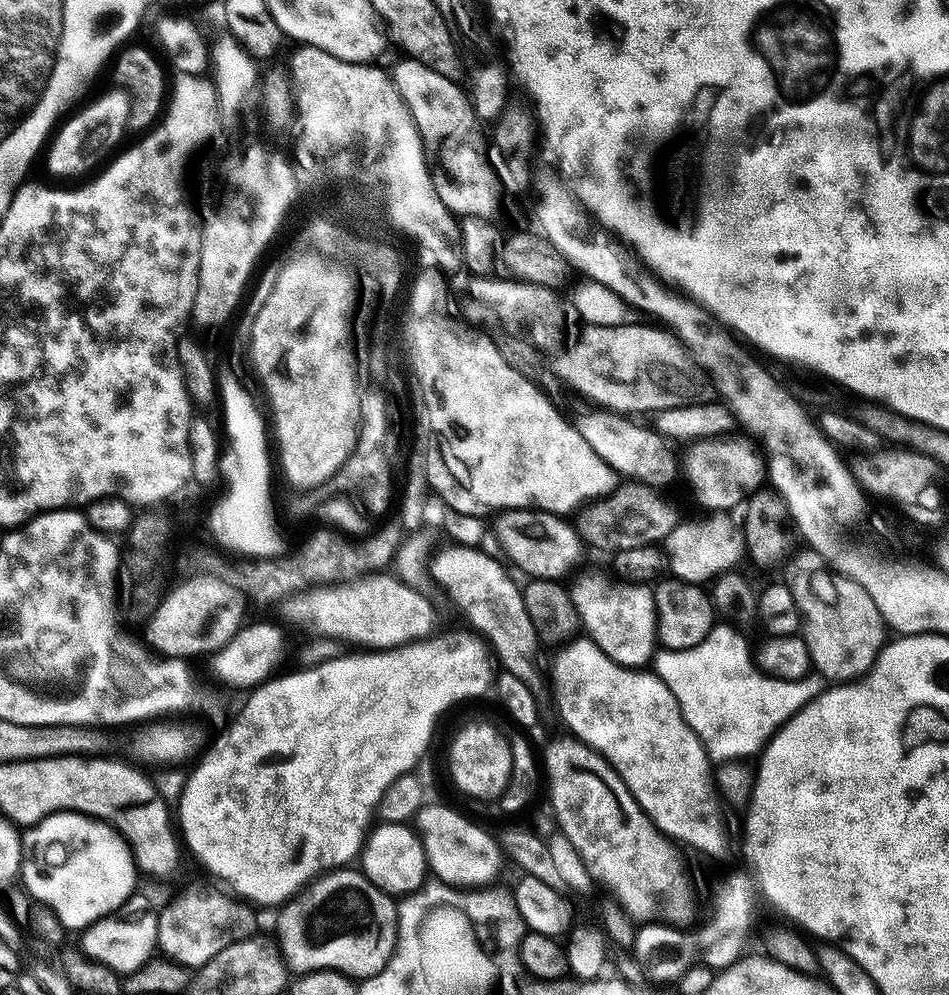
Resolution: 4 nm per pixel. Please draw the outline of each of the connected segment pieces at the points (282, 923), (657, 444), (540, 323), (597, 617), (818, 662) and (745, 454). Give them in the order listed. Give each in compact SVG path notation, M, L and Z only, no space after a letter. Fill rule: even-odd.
M345 866L339 870L330 870L330 880L336 884L358 884L362 886L376 910L376 918L382 924L380 928L294 928L294 910L298 908L285 903L279 909L280 917L276 920L276 936L281 955L288 968L293 973L303 974L315 972L317 969L332 969L344 973L351 978L363 978L378 974L382 966L392 957L396 948L396 929L398 927L398 904L389 893L382 891L374 882L364 876L363 871L351 872L351 867Z
M603 408L596 410L596 412L575 417L574 423L582 438L585 438L594 452L610 465L617 475L644 483L657 490L670 485L677 474L679 477L679 459L676 460L668 448L670 446L667 439L657 430L650 426L648 428L640 426L630 421L633 419L626 417L623 413Z
M490 276L471 277L468 294L494 310L504 332L518 334L523 326L526 326L533 344L539 351L544 351L552 339L562 340L565 337L563 331L566 328L566 308L555 289L514 278L492 279Z
M604 576L578 577L570 584L572 601L580 615L583 631L610 659L627 668L643 669L647 665L644 663L653 659L658 648L656 597L644 582L612 580Z
M824 566L810 573L805 584L796 576L788 578L786 583L800 613L802 637L811 667L828 682L851 682L867 672L876 661L875 651L862 653L860 660L851 660L844 655L857 646L858 640L864 640L874 632L874 619L879 619L880 610L871 594L849 576L833 574Z
M734 436L712 437L693 441L687 448L686 460L682 462L684 478L686 474L695 500L704 508L713 512L731 511L765 483L765 459L744 440L736 440Z

